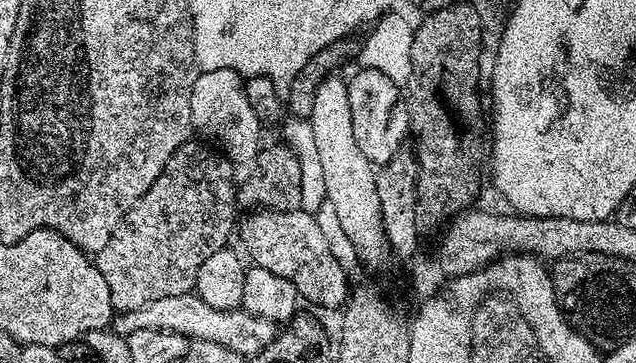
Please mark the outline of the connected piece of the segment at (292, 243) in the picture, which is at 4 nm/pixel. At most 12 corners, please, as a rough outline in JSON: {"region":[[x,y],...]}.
{"region":[[252,211],[248,261],[317,306],[346,305],[346,267],[315,214]]}

